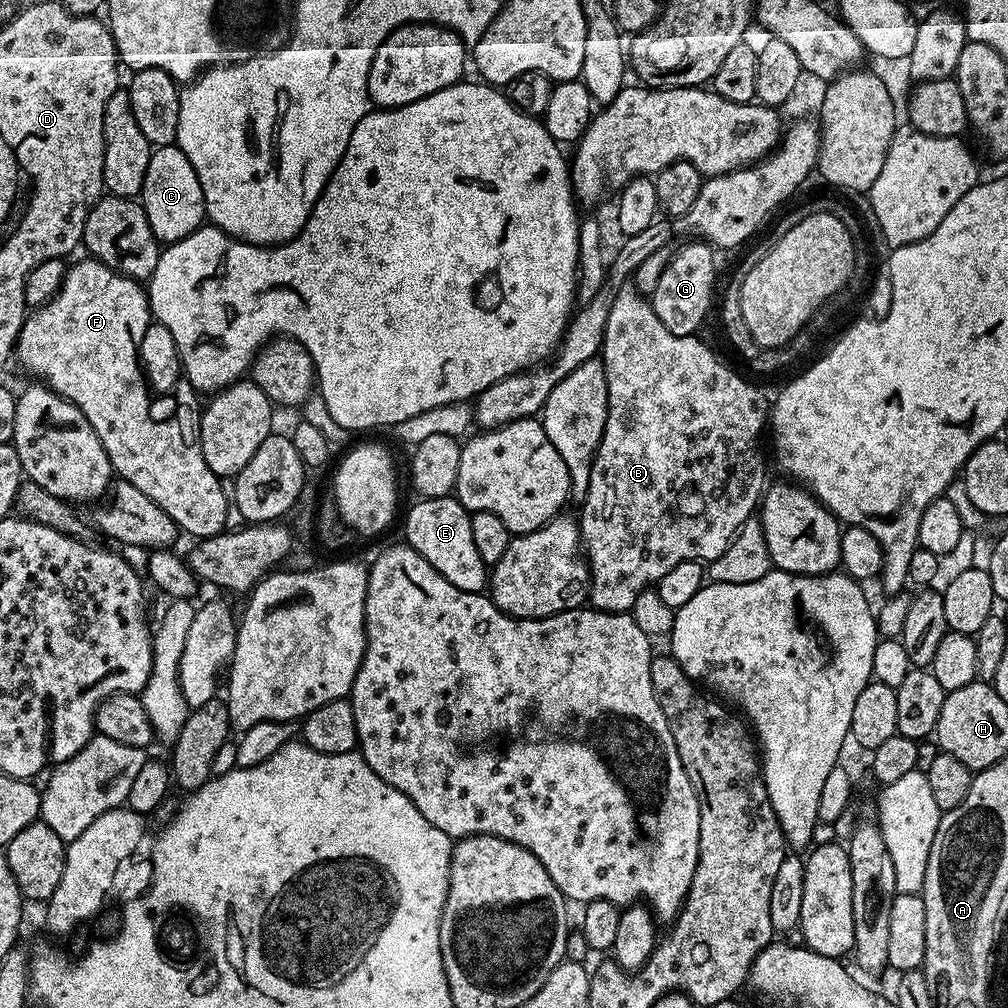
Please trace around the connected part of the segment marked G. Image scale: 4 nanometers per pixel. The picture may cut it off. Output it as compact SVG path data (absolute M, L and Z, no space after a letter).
M695 242L685 248L673 251L668 264L658 278L658 286L650 294L654 314L666 330L679 336L690 336L699 333L708 311L712 308L712 291L716 288L716 256L713 245L708 242Z

